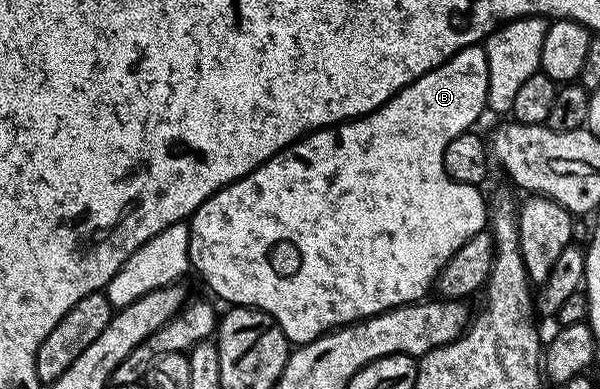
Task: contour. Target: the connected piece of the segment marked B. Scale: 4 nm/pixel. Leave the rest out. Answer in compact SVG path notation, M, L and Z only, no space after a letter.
M484 46L464 47L423 77L409 83L370 115L358 115L356 119L311 131L297 142L284 147L278 155L271 156L267 162L260 163L242 179L228 183L210 199L203 201L188 220L189 261L192 270L197 270L202 281L219 298L226 299L226 304L258 307L260 311L266 311L283 329L286 339L293 345L310 343L329 331L352 325L359 319L370 319L373 315L389 311L393 307L403 307L406 303L424 300L428 296L425 294L434 290L438 273L443 269L443 265L447 265L447 261L451 261L455 249L459 249L463 241L475 237L475 233L484 231L487 227L487 203L485 207L485 199L481 196L482 188L456 183L445 172L443 149L447 149L447 145L455 141L459 133L470 130L481 114L486 114L488 76Z

